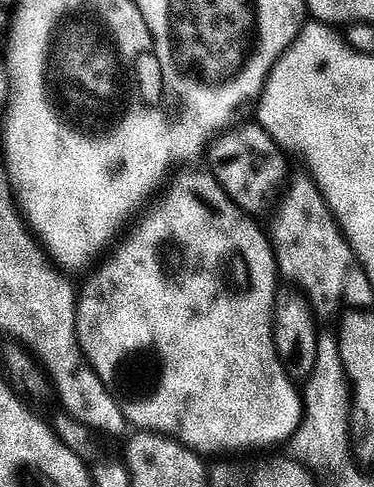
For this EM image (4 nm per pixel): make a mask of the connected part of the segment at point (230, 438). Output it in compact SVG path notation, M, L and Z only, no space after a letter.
M189 171L189 172L186 172L186 173L189 173L189 174L187 174L187 175L186 175L186 176L185 176L185 177L184 177L184 178L183 178L183 179L182 179L182 180L181 180L181 181L179 181L179 182L177 182L177 183L176 183L176 185L175 185L175 186L173 186L173 187L172 187L172 189L171 189L171 190L169 190L169 191L168 191L168 193L167 193L167 198L165 198L165 199L164 199L164 201L163 201L163 206L161 206L161 207L160 207L160 209L157 209L157 210L155 210L155 211L154 211L154 212L153 212L153 213L152 213L152 214L151 214L151 215L150 215L150 216L149 216L149 217L148 217L148 218L147 218L147 219L146 219L146 220L145 220L145 221L144 221L144 223L143 223L143 227L142 227L142 228L141 228L141 229L140 229L140 230L139 230L139 231L138 231L138 232L137 232L137 233L136 233L136 235L135 235L135 238L133 238L133 239L132 239L132 241L131 241L131 243L130 243L130 244L129 244L129 245L128 245L128 246L127 246L127 247L126 247L126 248L125 248L125 249L124 249L124 250L123 250L123 251L122 251L122 252L121 252L121 253L120 253L120 254L119 254L119 255L118 255L118 256L117 256L117 257L116 257L116 258L115 258L115 259L114 259L114 260L113 260L113 261L112 261L112 262L111 262L111 263L110 263L110 264L109 264L109 265L108 265L108 266L107 266L107 267L106 267L106 268L105 268L105 269L104 269L104 270L103 270L103 271L102 271L102 272L101 272L101 273L100 273L100 274L99 274L99 275L98 275L98 276L97 276L97 277L95 277L95 278L93 278L93 279L92 279L92 281L91 281L91 282L89 282L89 283L88 283L88 285L87 285L87 286L85 286L85 287L84 287L84 289L81 289L81 296L80 296L80 297L79 297L79 298L78 298L78 301L77 301L77 304L76 304L76 306L75 306L75 330L76 330L76 331L77 331L77 335L78 335L78 336L79 336L79 346L81 346L81 347L82 347L82 348L83 348L83 355L84 355L84 357L86 357L86 359L87 359L87 364L88 364L88 365L90 365L90 366L91 366L91 368L92 368L92 369L94 369L94 370L95 370L95 374L97 374L97 376L99 376L99 381L100 381L100 382L101 382L101 383L102 383L102 384L104 384L104 385L105 385L105 387L106 387L106 388L107 388L107 390L108 390L108 391L109 391L109 392L110 392L110 393L111 393L111 394L112 394L112 395L113 395L113 399L114 399L114 400L115 400L115 401L116 401L116 402L117 402L117 403L118 403L118 405L119 405L119 406L120 406L120 407L121 407L121 411L122 411L122 412L123 412L123 414L124 414L124 415L125 415L125 419L126 419L126 420L127 420L127 422L129 422L129 423L130 423L130 424L131 424L131 425L132 425L132 426L134 426L134 428L135 428L135 429L136 429L136 430L139 430L139 431L146 431L146 432L149 432L149 433L162 433L162 434L163 434L163 436L165 436L165 437L171 437L171 438L173 438L173 440L175 440L175 441L180 441L180 443L181 443L181 444L183 444L183 445L186 445L186 446L187 446L187 448L189 448L189 449L193 449L193 450L195 450L195 452L196 452L196 453L198 453L198 454L200 454L200 455L208 455L208 454L207 454L207 453L223 453L223 454L219 454L219 455L239 455L239 454L235 454L235 453L239 453L239 452L241 452L241 451L242 451L242 449L267 449L267 448L269 448L269 447L270 447L270 445L279 445L279 444L281 444L281 443L282 443L282 441L287 441L287 442L290 442L290 441L291 441L291 440L292 440L292 438L294 438L294 435L295 435L295 433L296 433L296 431L298 431L298 430L299 430L299 426L300 426L300 425L301 425L301 424L302 424L302 422L303 422L303 415L304 415L304 398L303 398L303 397L302 397L302 396L301 396L301 393L300 393L300 390L299 390L299 389L298 389L298 388L297 388L297 390L295 390L295 385L296 385L296 382L295 382L295 381L294 381L294 380L293 380L293 378L291 378L291 377L290 377L290 376L289 376L289 374L287 374L287 372L286 372L286 371L285 371L285 367L284 367L284 366L283 366L283 364L282 364L282 363L281 363L281 359L280 359L280 358L279 358L279 356L278 356L278 355L277 355L277 347L276 347L276 346L275 346L275 295L276 295L276 292L277 292L277 284L276 284L276 285L275 285L275 277L276 277L276 278L277 278L277 262L276 262L276 260L275 260L275 250L274 250L274 248L273 248L273 245L272 245L272 242L271 242L271 241L270 241L270 240L269 240L269 237L268 237L268 234L267 234L267 233L266 233L266 232L264 232L264 233L262 233L262 231L261 231L261 230L259 230L259 224L260 224L260 222L259 222L259 221L258 221L258 220L256 220L256 218L254 218L254 217L252 217L252 216L251 216L251 214L250 214L250 213L247 213L247 212L245 212L245 210L243 210L243 209L239 209L239 208L238 208L238 207L237 207L237 203L233 203L233 199L229 199L229 195L228 195L228 194L227 194L227 193L226 193L226 192L225 192L225 190L224 190L224 189L222 189L222 187L221 187L221 186L219 186L219 182L218 182L218 180L216 180L216 178L215 178L215 177L214 177L214 176L212 176L212 174L211 174L211 177L210 177L210 175L209 175L209 174L207 174L207 173L191 173L191 172L195 172L195 171Z

